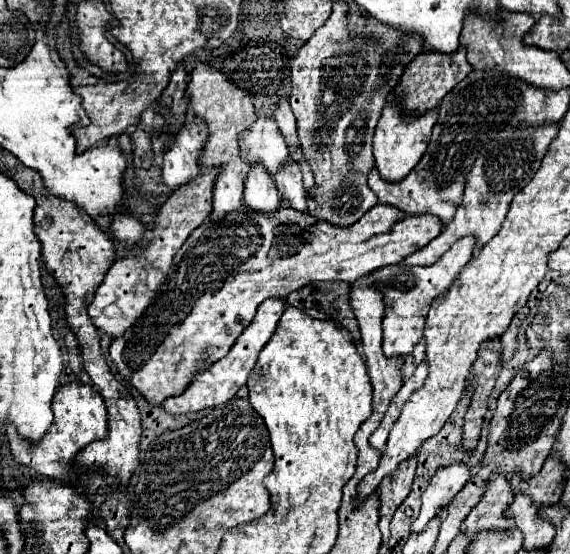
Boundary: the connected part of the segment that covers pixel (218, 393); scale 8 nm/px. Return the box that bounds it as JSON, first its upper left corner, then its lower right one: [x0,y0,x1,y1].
[163,299,285,415]

